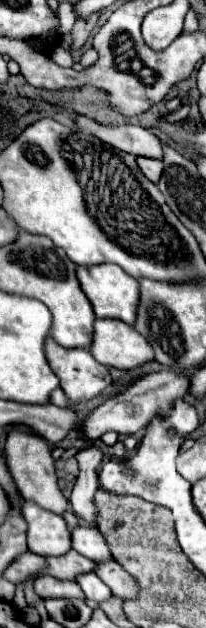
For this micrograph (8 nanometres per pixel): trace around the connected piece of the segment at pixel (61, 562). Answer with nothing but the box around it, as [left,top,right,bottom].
[38,550,94,580]

